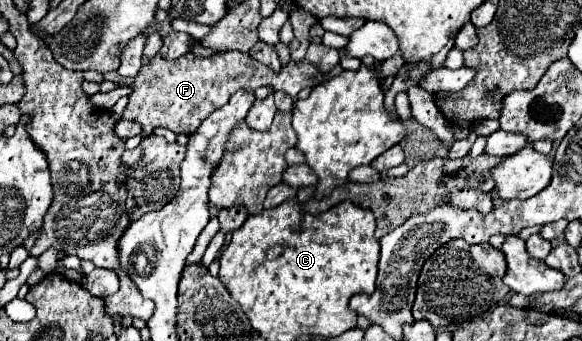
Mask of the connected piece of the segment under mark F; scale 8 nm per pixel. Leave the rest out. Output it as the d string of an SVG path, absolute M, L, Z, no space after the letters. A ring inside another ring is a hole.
M221 51L211 57L185 53L181 59L165 59L157 53L149 63L141 65L131 85L127 85L131 93L125 119L141 125L141 137L149 137L157 127L171 129L177 135L191 135L197 131L201 121L205 121L215 109L223 107L239 89L259 89L271 85L275 91L285 91L295 97L303 87L315 87L319 83L323 83L323 75L307 61L295 63L291 59L279 73L273 73L269 67L239 51Z

